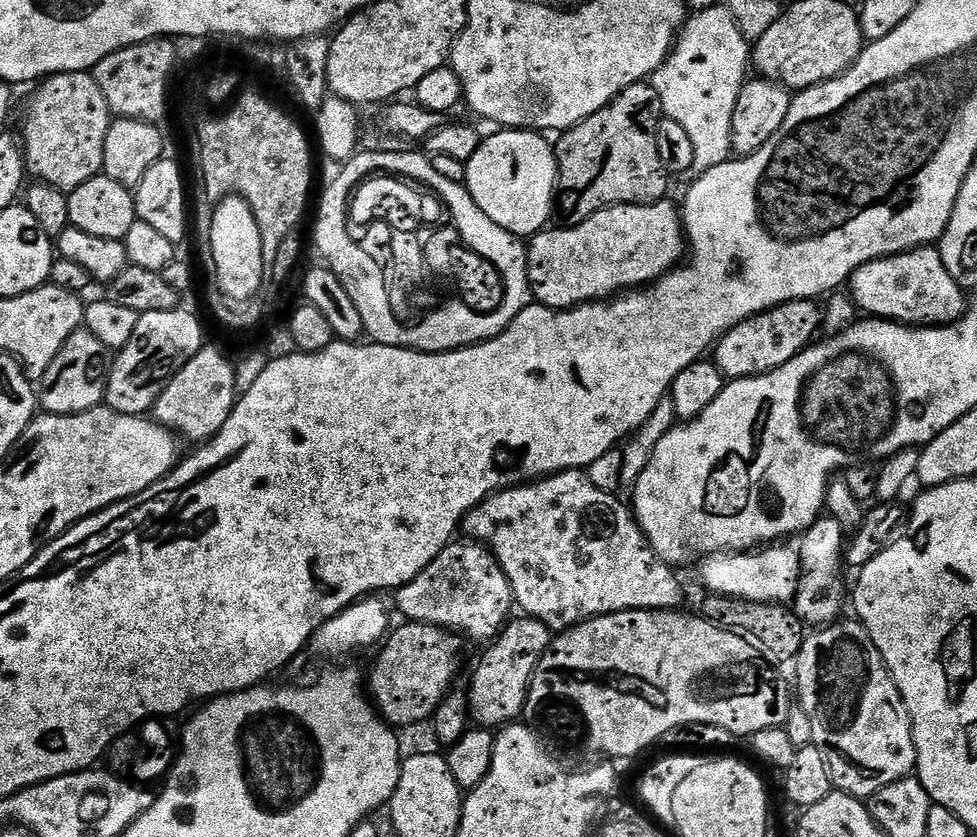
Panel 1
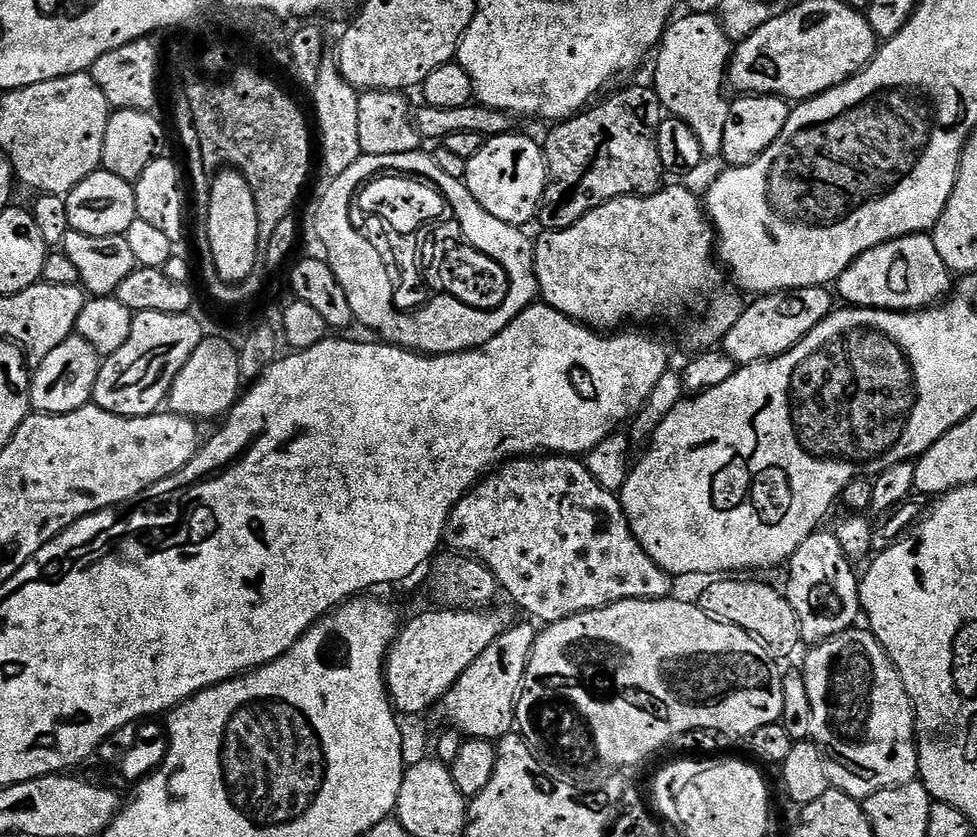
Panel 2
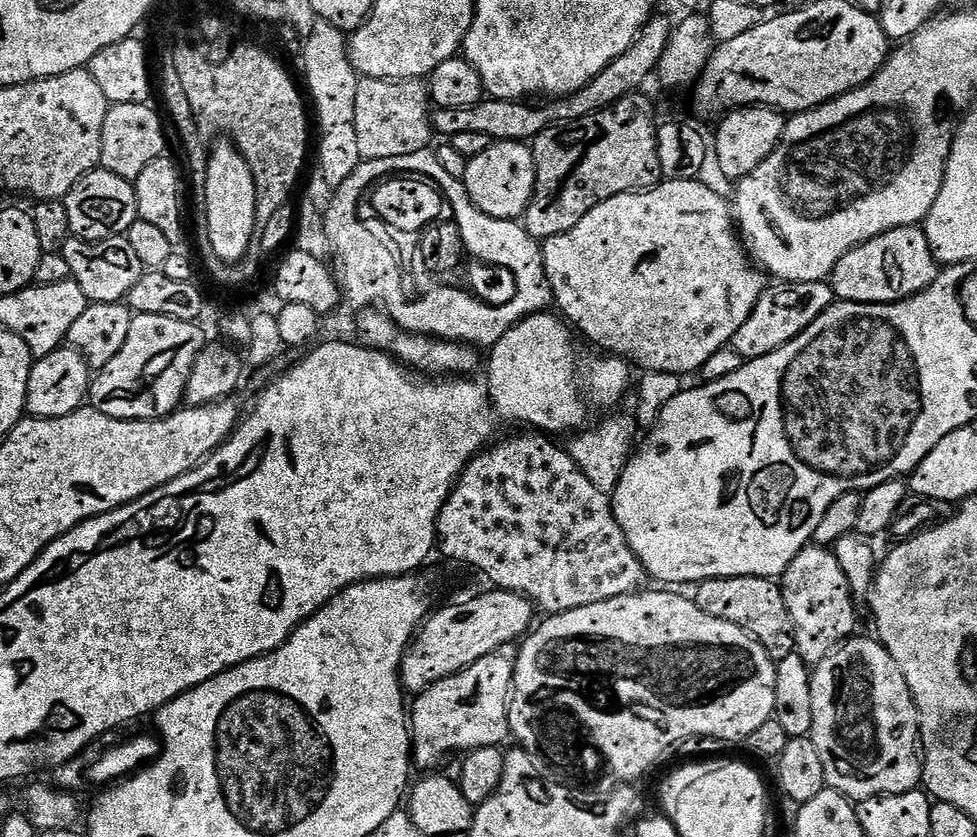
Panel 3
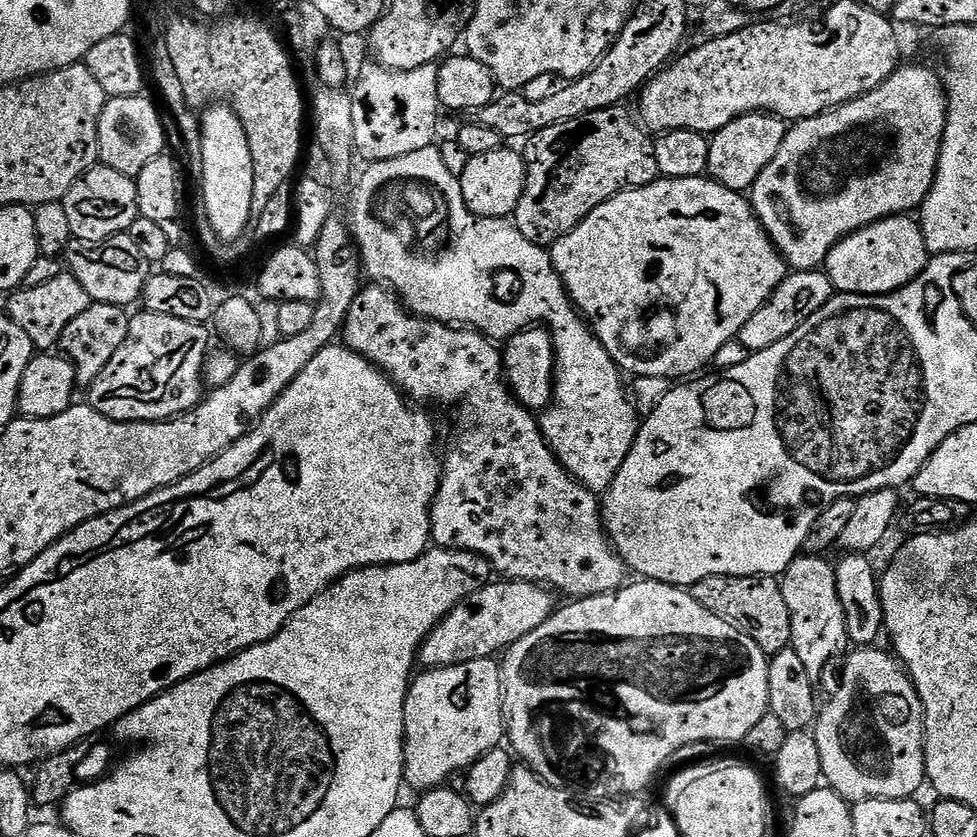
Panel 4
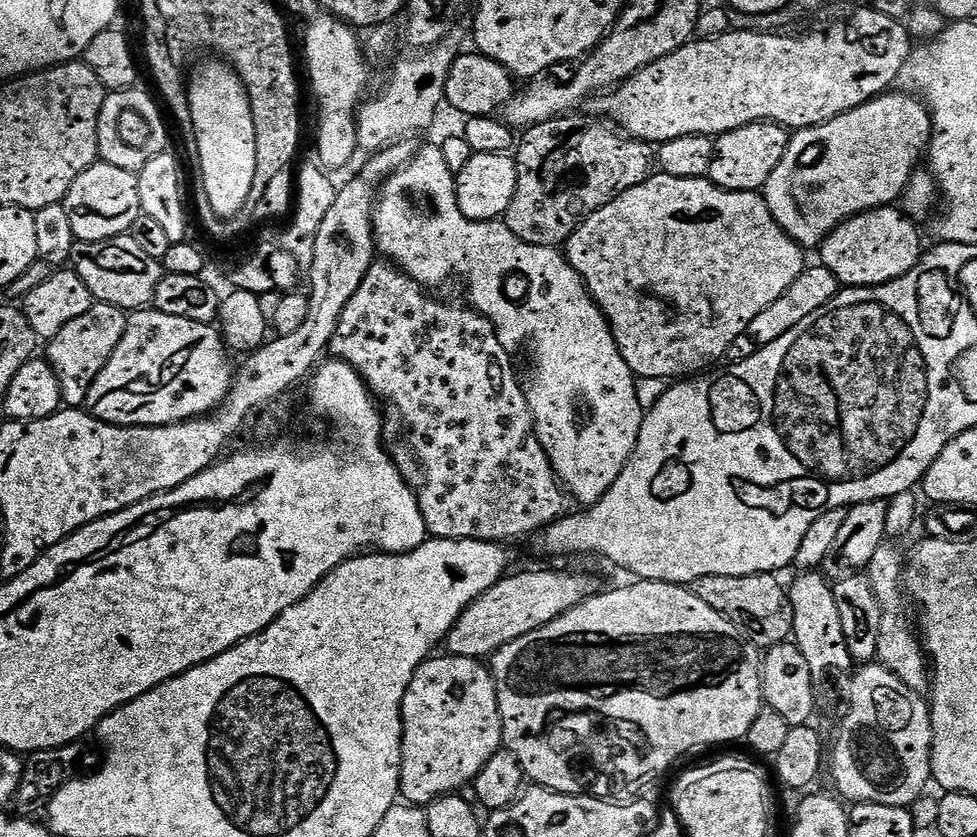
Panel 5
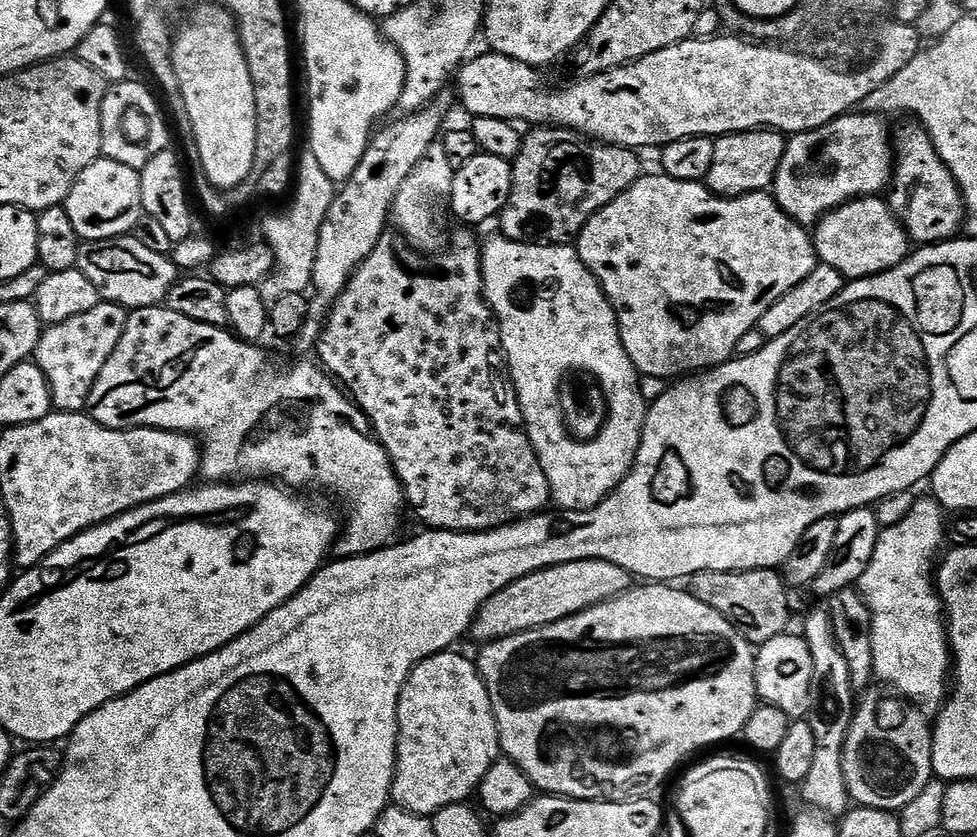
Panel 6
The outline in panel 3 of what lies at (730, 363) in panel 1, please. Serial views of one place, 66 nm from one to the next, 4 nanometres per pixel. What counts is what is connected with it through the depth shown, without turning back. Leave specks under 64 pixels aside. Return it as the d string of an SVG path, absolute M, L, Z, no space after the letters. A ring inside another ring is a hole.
M828 280L793 284L776 282L773 285L773 288L772 285L765 287L758 298L758 306L754 306L750 318L742 322L738 334L734 334L732 339L731 348L738 354L742 354L745 362L757 360L766 354L774 354L774 350L798 338L798 334L802 334L802 330L806 330L806 326L810 326L810 322L814 322L818 314L825 312L834 303L832 286Z

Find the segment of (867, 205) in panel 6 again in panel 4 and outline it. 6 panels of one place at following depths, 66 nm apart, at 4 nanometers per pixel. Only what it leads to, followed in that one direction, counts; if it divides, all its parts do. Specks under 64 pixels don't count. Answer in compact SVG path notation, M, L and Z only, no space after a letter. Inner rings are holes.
M901 214L888 216L885 220L868 224L862 230L842 238L832 247L822 268L828 273L832 287L837 293L849 292L859 296L885 296L891 292L897 292L902 286L909 284L915 276L922 275L929 259L930 253L919 223L911 215Z

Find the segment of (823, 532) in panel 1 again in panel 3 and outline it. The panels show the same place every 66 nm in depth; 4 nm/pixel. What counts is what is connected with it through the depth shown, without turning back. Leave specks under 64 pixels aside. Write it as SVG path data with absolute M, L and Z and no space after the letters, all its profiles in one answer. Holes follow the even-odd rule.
M809 546L796 555L782 577L786 610L794 622L795 655L810 666L822 662L857 631L856 604L850 582L838 566L835 551L828 546Z

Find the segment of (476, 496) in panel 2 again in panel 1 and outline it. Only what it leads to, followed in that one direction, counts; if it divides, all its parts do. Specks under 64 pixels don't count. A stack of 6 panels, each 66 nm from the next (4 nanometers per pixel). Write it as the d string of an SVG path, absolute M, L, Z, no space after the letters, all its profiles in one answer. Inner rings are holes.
M587 471L555 472L553 476L545 476L538 480L517 484L510 488L502 488L499 492L493 492L491 496L480 503L477 508L470 510L462 521L462 532L465 537L471 538L486 548L491 548L496 556L496 561L502 566L506 578L510 582L510 590L515 607L525 616L533 616L542 621L549 632L559 634L578 626L584 620L592 620L596 616L609 616L615 612L633 612L634 610L650 610L651 612L671 612L679 609L684 600L684 588L676 577L677 569L664 560L658 559L656 552L648 544L644 532L636 524L636 518L632 515L629 505L620 501L619 495L598 490L594 482L590 482Z

